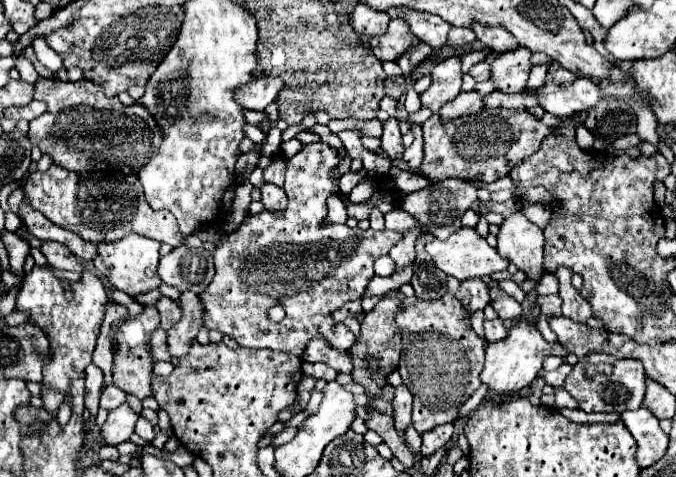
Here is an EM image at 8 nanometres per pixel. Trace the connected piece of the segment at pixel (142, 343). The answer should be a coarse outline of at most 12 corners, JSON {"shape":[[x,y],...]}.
{"shape":[[146,305],[116,329],[112,379],[140,401],[152,397],[150,335],[160,313]]}

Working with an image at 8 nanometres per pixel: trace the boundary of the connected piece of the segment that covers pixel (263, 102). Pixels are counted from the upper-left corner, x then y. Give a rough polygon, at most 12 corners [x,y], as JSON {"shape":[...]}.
{"shape":[[260,77],[236,89],[244,109],[264,111],[282,81]]}

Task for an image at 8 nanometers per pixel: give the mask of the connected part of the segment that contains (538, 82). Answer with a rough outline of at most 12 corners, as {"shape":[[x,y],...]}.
{"shape":[[550,63],[535,65],[527,81],[530,89],[545,84]]}

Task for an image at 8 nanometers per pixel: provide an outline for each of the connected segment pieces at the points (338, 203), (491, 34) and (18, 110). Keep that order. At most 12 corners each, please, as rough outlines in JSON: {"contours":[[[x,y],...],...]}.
{"contours":[[[338,195],[328,197],[328,219],[346,223],[346,205]],[[472,25],[494,53],[518,49],[518,41],[498,27]],[[44,101],[4,109],[4,117],[32,121],[46,111]]]}

